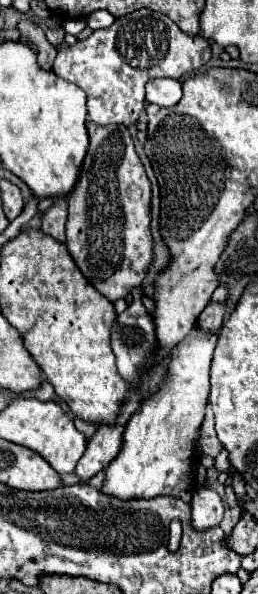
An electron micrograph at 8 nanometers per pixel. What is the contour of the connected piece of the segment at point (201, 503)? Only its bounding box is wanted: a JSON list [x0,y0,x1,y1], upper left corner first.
[191,487,223,529]

